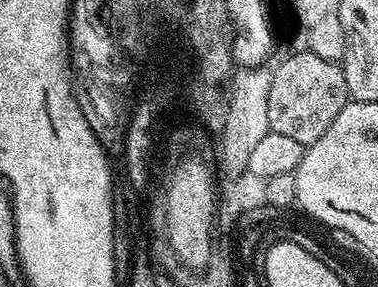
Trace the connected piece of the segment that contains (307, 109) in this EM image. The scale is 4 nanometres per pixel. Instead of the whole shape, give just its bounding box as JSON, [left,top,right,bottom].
[266,50,349,145]

